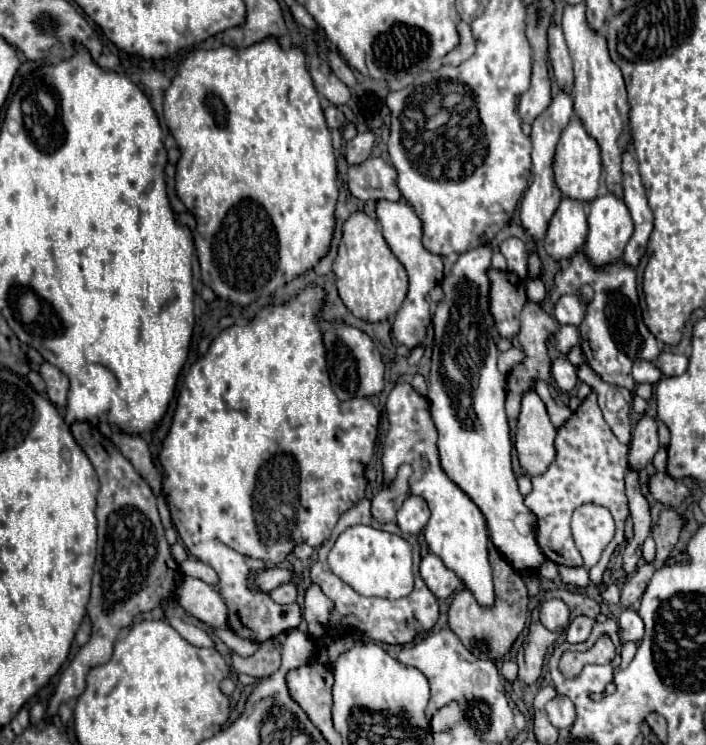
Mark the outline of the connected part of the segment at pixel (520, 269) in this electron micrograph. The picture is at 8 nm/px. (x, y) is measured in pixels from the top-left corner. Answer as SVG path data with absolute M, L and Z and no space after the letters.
M509 238L501 244L501 254L507 258L507 270L515 272L519 278L527 276L527 246L517 240Z

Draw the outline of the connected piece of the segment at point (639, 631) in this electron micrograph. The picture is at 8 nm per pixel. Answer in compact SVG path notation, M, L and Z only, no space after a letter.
M623 610L619 616L619 628L621 628L621 640L627 642L639 642L643 638L643 620L635 610Z

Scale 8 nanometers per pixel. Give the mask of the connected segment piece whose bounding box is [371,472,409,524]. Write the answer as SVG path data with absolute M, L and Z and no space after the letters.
M399 474L399 478L395 480L395 484L391 488L381 488L373 500L371 500L371 514L377 522L385 524L385 522L393 522L395 514L399 510L399 506L403 504L403 500L409 494L409 486L407 486L407 474Z

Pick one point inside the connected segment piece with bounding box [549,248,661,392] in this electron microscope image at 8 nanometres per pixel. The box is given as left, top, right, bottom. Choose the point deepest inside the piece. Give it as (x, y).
(613, 336)

